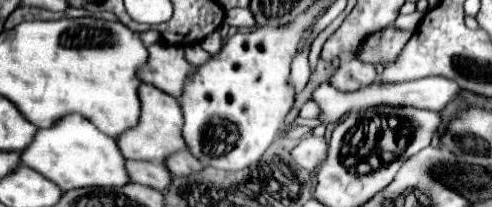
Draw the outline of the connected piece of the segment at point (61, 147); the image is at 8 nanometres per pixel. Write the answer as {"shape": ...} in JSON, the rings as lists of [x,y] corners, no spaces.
{"shape":[[[77,113],[63,117],[61,125],[53,129],[39,129],[33,145],[29,145],[21,157],[23,165],[39,171],[65,191],[79,187],[123,187],[131,183],[125,161],[119,145]]]}

